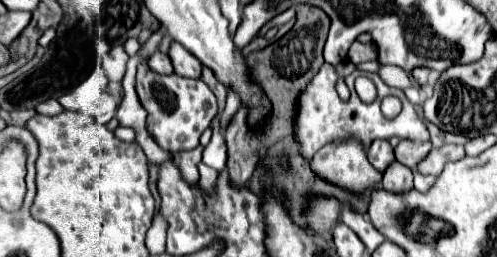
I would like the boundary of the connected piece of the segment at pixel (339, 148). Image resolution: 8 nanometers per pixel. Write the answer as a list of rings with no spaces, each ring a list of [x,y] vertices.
[[[355,139],[325,145],[311,159],[311,171],[327,183],[355,195],[377,187],[383,179],[383,173],[369,165],[363,145]]]

